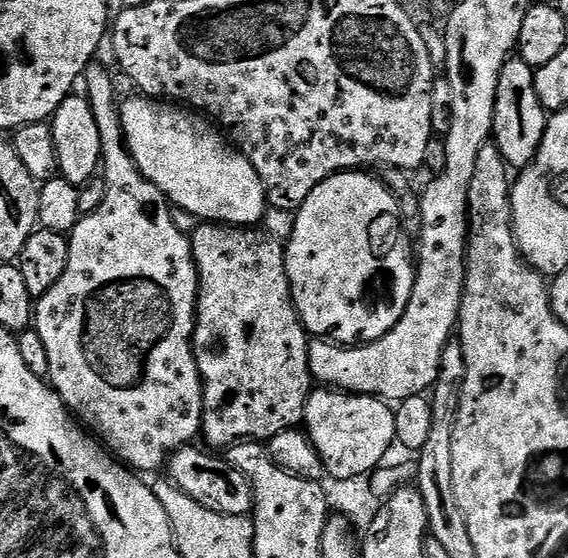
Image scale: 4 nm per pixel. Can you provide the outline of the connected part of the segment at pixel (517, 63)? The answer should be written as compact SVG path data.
M511 56L500 71L500 83L496 87L492 141L506 160L507 166L514 171L521 171L534 162L546 134L548 110L536 95L535 72L521 57Z

